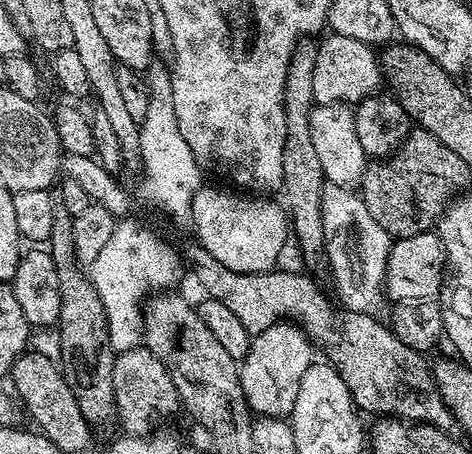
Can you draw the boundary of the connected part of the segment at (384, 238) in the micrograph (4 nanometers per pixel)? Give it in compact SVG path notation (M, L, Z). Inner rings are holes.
M326 184L323 191L323 231L325 232L325 248L329 258L329 273L333 277L333 285L341 296L340 303L346 310L372 315L380 314L380 309L387 305L385 296L385 268L389 258L391 238L375 219L371 219L371 211L367 211L367 203L363 203L360 192L343 185Z

